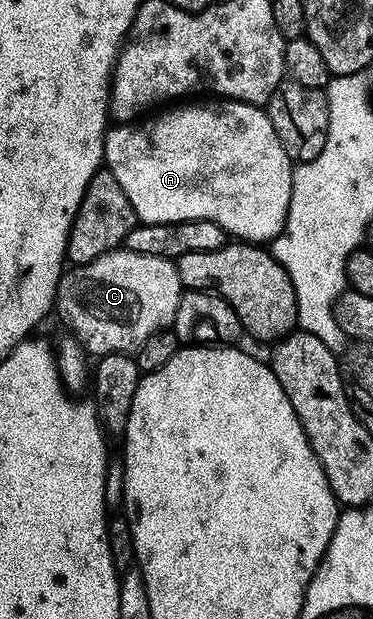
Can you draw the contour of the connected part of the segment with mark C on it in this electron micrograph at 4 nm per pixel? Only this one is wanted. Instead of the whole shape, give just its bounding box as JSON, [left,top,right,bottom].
[55,247,182,358]

